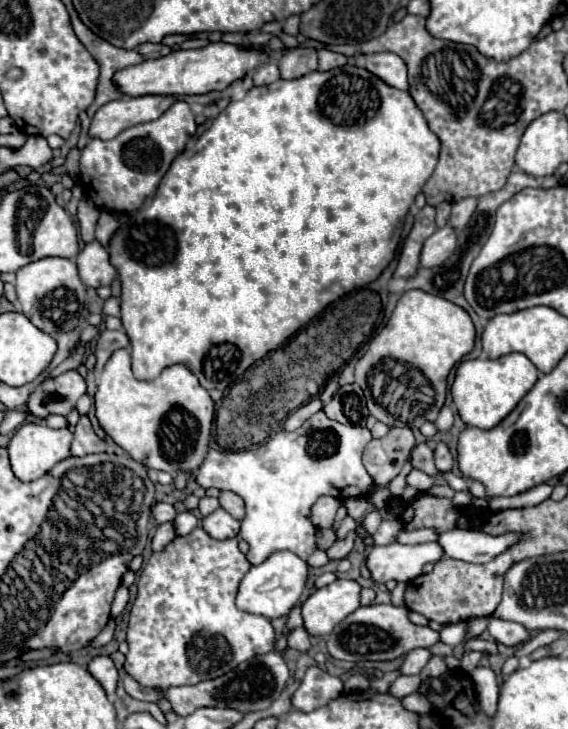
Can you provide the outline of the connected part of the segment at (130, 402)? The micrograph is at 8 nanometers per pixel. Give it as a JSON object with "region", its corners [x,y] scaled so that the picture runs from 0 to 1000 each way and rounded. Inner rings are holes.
{"region":[[[204,480],[173,519],[169,571],[180,590],[236,631],[289,647],[338,647],[356,639],[377,576],[377,551],[349,519],[320,499],[296,502],[275,521],[239,521],[229,508],[229,483]]]}

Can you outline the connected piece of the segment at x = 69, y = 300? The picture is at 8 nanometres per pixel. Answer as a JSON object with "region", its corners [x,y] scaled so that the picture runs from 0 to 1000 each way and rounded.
{"region":[[[74,354],[39,365],[28,373],[28,403],[39,420],[39,428],[67,444],[77,455],[120,455],[137,447],[141,428],[148,425],[151,392],[144,390],[134,362],[120,354]]]}

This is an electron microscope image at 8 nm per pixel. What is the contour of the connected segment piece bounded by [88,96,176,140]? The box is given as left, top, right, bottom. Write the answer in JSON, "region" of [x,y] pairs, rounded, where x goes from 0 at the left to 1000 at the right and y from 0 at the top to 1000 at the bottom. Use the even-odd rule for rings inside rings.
{"region":[[[215,132],[215,137],[197,137],[162,159],[155,187],[197,192],[215,176],[275,165],[306,137],[303,132]]]}

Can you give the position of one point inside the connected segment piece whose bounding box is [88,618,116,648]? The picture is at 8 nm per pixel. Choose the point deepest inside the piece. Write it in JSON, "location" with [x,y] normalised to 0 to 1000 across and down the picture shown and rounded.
{"location":[188,870]}

